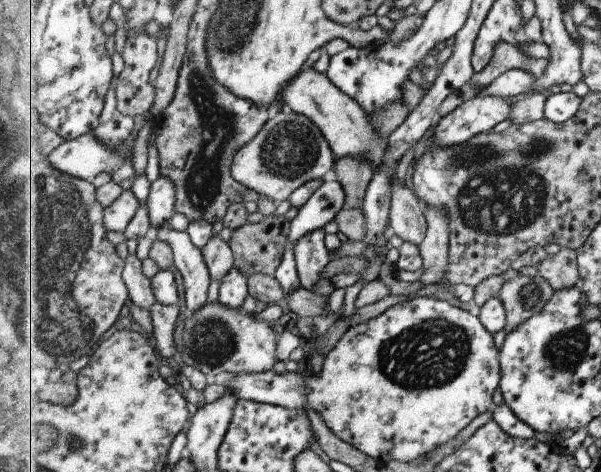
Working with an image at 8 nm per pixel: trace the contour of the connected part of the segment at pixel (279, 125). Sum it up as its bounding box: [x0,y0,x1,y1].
[231,112,337,203]

